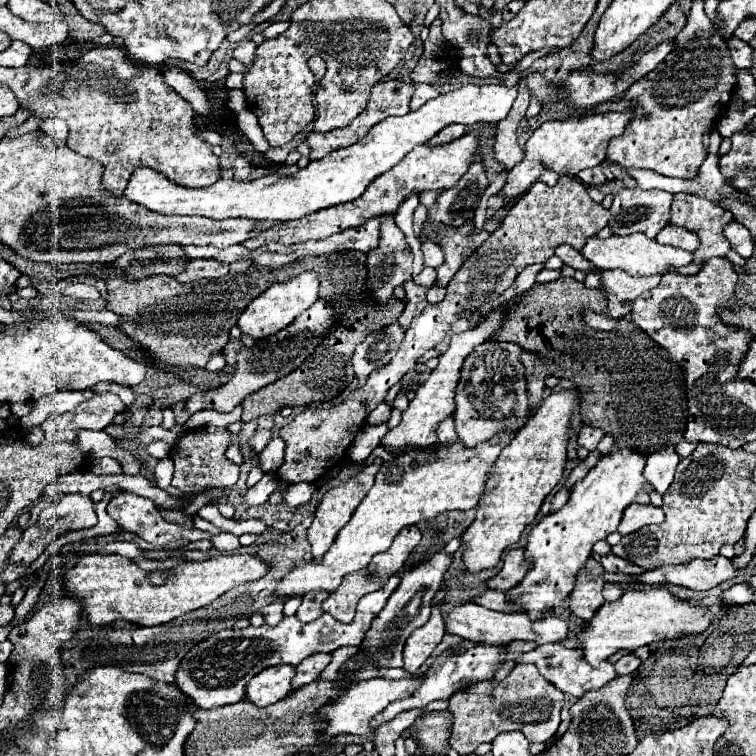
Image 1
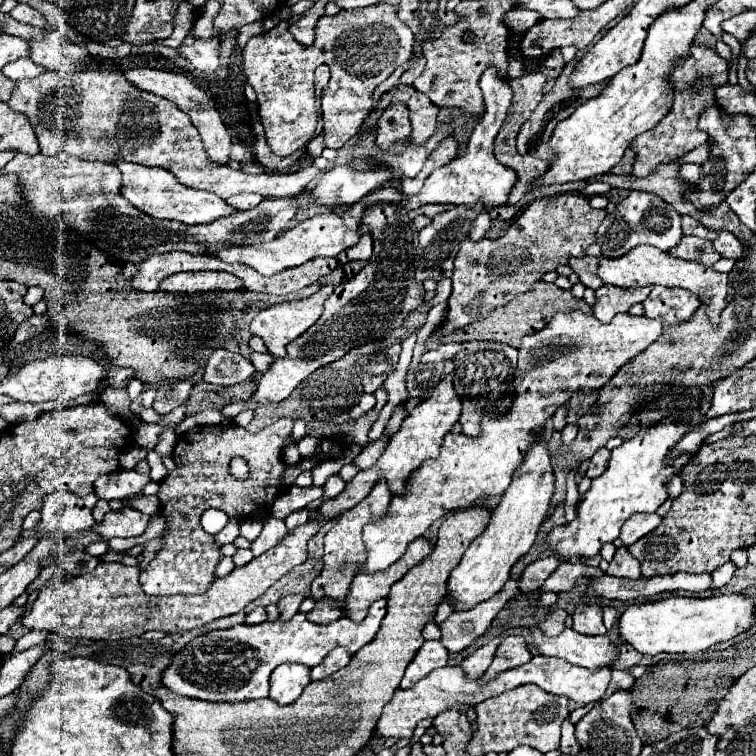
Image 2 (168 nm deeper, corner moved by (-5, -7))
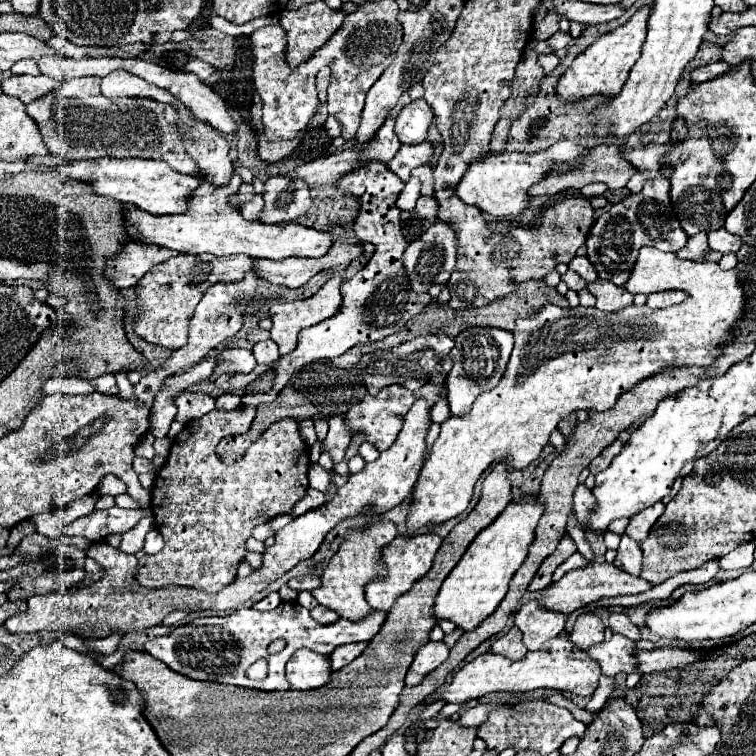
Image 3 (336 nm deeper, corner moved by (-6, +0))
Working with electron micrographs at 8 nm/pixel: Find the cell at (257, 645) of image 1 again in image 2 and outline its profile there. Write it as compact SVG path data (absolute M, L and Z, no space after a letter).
M376 601L368 617L362 623L354 623L348 617L334 621L332 625L316 625L306 619L304 613L296 613L292 619L264 621L258 625L234 625L230 629L208 631L190 641L168 665L162 683L186 697L202 701L248 701L262 699L264 687L270 685L270 673L280 663L303 663L310 668L318 665L334 647L344 647L356 653L370 643L386 615L386 601Z

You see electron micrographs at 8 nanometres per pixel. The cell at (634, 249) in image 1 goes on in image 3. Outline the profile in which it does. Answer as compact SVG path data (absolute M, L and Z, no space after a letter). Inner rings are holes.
M643 246L643 248L639 250L639 258L637 258L637 262L635 262L635 266L633 266L633 270L631 270L631 274L629 274L629 280L625 282L625 288L627 288L629 292L633 292L633 294L653 294L653 292L659 292L659 290L671 290L671 288L675 288L675 290L687 290L687 298L685 298L685 302L681 302L681 304L677 304L677 306L669 306L669 308L661 308L661 310L651 310L651 308L645 308L645 306L643 306L643 308L641 308L641 306L629 306L629 308L625 308L623 312L615 312L615 314L601 312L601 310L597 310L595 306L593 306L593 308L585 308L585 306L559 308L559 306L547 304L547 306L545 306L543 310L539 310L535 316L531 316L531 318L519 318L519 320L517 320L517 328L513 330L515 348L513 348L511 360L509 360L509 364L507 364L507 370L505 370L503 380L499 382L499 386L493 388L491 392L481 394L481 396L475 400L473 410L471 410L469 414L465 414L465 416L461 416L461 418L451 416L447 422L441 424L441 434L439 434L439 438L435 440L435 444L433 444L433 448L431 448L431 452L429 452L429 458L427 458L425 464L423 464L423 476L419 476L419 480L417 480L417 484L415 484L415 494L413 494L413 500L411 500L411 504L409 504L409 512L407 512L407 534L413 534L415 530L419 530L419 528L423 528L423 526L429 526L429 522L431 522L431 524L441 524L441 522L445 522L445 520L449 520L449 518L459 516L459 514L469 506L469 500L471 500L475 482L479 480L479 476L481 476L493 462L505 462L505 464L507 464L509 468L513 468L513 470L523 470L527 464L531 464L535 458L539 458L541 450L543 450L543 448L547 446L547 442L549 442L551 432L557 428L559 420L561 420L563 416L567 416L569 412L573 412L573 410L589 410L589 408L607 410L607 408L611 408L611 406L615 404L615 400L617 400L619 394L623 394L625 390L633 388L641 378L647 378L649 374L655 374L655 370L661 370L661 368L665 368L665 366L671 366L671 364L673 364L673 366L709 366L709 364L713 364L715 358L719 356L717 346L723 344L723 342L729 338L729 330L735 326L735 322L741 318L741 312L743 312L743 298L745 298L745 296L743 296L743 290L739 288L739 276L737 276L735 270L721 270L719 264L715 264L715 262L681 260L681 258L677 258L673 252L661 252L661 250L653 248L653 246ZM641 254L663 254L663 258L649 258L649 260L663 260L663 262L651 262L649 266L647 266L647 264L641 266ZM585 314L591 316L591 322L587 322L587 324L589 324L589 326L587 326L587 334L585 334ZM649 332L653 334L653 342L621 342L621 338L647 338Z

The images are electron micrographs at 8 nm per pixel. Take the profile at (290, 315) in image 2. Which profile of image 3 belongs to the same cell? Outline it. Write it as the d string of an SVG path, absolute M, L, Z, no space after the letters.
M333 276L329 278L317 294L305 298L305 300L295 300L295 302L277 302L269 308L269 318L273 322L273 328L271 328L271 340L279 346L279 352L281 356L289 354L291 350L295 350L295 344L297 344L297 334L303 330L303 328L309 328L325 318L331 318L339 306L341 306L341 292L339 292L339 286L341 286L341 276Z

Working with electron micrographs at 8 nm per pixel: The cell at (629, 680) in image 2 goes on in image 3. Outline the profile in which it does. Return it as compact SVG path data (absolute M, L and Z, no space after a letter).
M603 674L603 676L599 678L599 686L597 686L595 694L591 696L589 704L585 706L585 710L589 710L589 712L599 712L599 710L603 708L603 704L611 698L613 692L615 692L615 678L609 678L609 676Z

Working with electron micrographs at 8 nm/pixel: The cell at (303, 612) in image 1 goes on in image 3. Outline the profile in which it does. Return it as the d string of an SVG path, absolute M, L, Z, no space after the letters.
M315 606L311 610L311 616L319 622L319 624L331 624L331 622L337 622L339 620L339 614L335 610L329 610L327 606Z

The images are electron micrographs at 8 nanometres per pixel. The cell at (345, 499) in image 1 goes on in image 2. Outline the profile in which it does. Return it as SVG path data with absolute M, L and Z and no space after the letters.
M380 481L374 485L374 489L370 491L370 495L358 503L354 509L342 513L336 519L336 525L326 533L324 537L324 569L322 573L312 581L312 599L324 599L330 597L336 601L338 609L346 609L346 597L348 597L348 589L352 583L352 577L360 571L360 565L364 565L364 557L366 557L366 549L364 549L364 541L362 541L362 527L372 523L372 521L380 521L380 517L388 515L388 505L390 505L390 491L386 487L386 481Z

